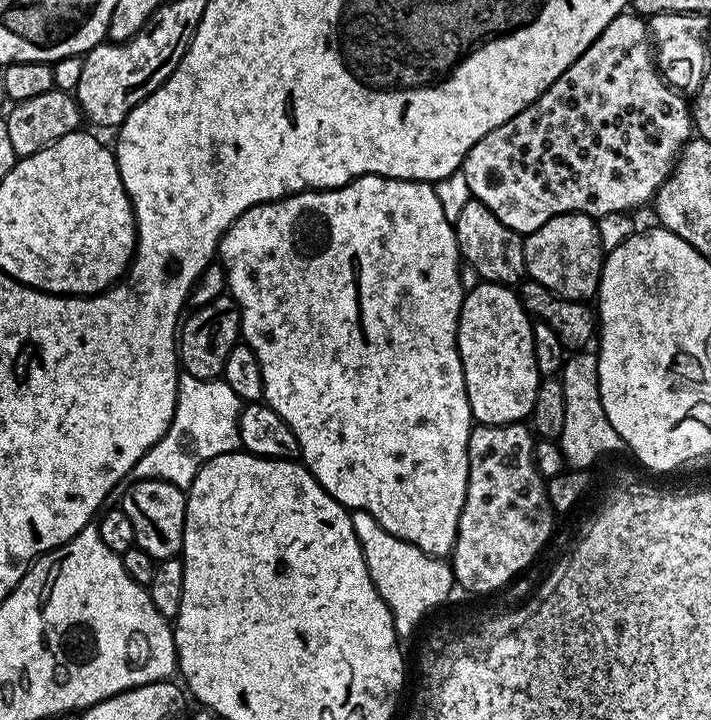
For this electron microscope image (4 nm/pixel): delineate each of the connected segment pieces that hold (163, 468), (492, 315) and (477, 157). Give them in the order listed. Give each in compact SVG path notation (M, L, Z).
M187 374L181 375L176 381L176 413L166 434L137 462L134 469L135 479L138 480L170 480L173 482L191 482L198 470L207 460L220 456L223 452L234 452L240 448L238 422L242 402L234 390L223 378L203 380Z
M476 282L464 294L456 345L464 371L466 394L476 424L518 424L527 421L534 410L534 394L538 394L541 374L534 358L533 321L522 306L519 295L507 284Z
M625 10L612 19L610 26L606 26L606 30L602 30L602 34L598 34L598 38L593 44L537 100L530 102L530 106L526 106L526 110L514 114L514 118L510 118L510 122L502 122L502 126L490 130L490 134L482 137L465 156L462 171L466 174L466 182L470 182L473 197L482 201L503 224L510 226L510 230L521 234L538 230L538 226L550 222L550 218L561 216L567 212L581 212L583 216L593 218L615 212L631 213L632 208L640 208L647 200L649 203L655 197L656 191L667 182L668 175L676 167L676 158L680 155L680 149L693 139L692 110L689 101L683 100L683 98L685 99L677 89L671 88L664 81L664 77L660 75L660 69L656 66L652 37L648 35L645 17L636 15L635 11Z

